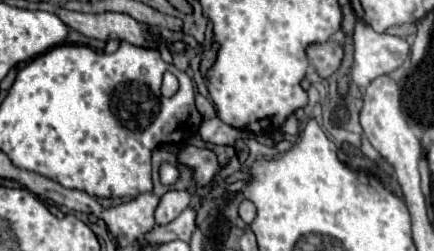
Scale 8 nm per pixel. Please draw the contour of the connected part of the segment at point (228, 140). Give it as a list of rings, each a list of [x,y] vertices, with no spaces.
[[[217,116],[203,120],[201,128],[199,128],[199,136],[203,142],[209,144],[223,144],[223,146],[233,146],[235,148],[235,140],[239,138],[239,130],[231,128],[229,124],[221,122]]]

